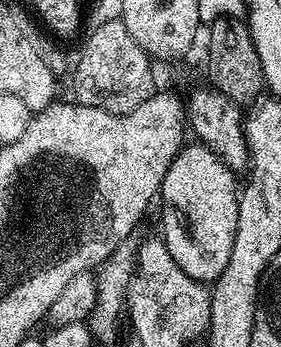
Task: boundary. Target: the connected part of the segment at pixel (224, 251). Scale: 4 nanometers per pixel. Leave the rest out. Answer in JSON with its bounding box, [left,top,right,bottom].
[158,143,238,282]

